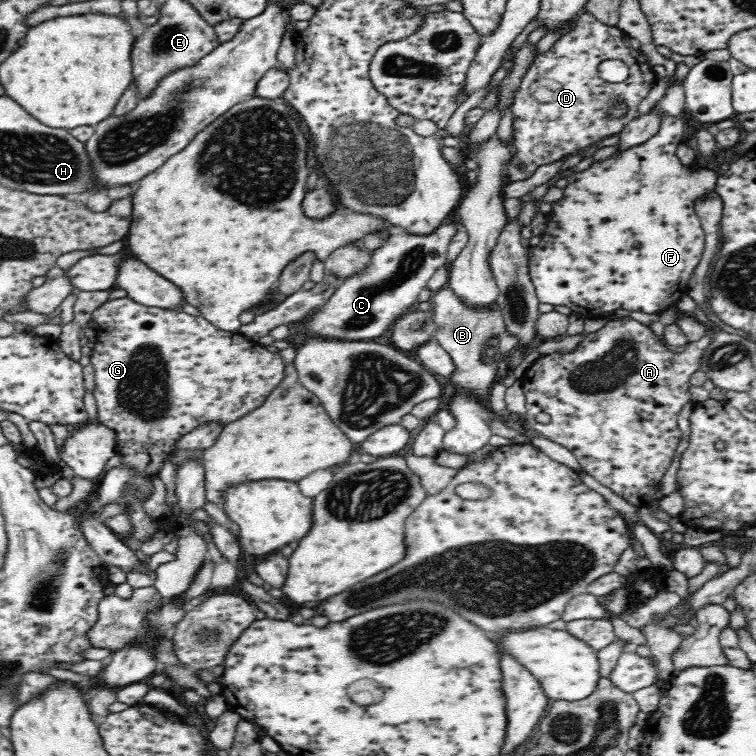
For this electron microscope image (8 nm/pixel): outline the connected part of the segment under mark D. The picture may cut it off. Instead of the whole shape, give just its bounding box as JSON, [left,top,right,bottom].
[505,11,656,182]

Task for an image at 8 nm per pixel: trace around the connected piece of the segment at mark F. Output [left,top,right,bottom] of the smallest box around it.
[527,116,719,318]

